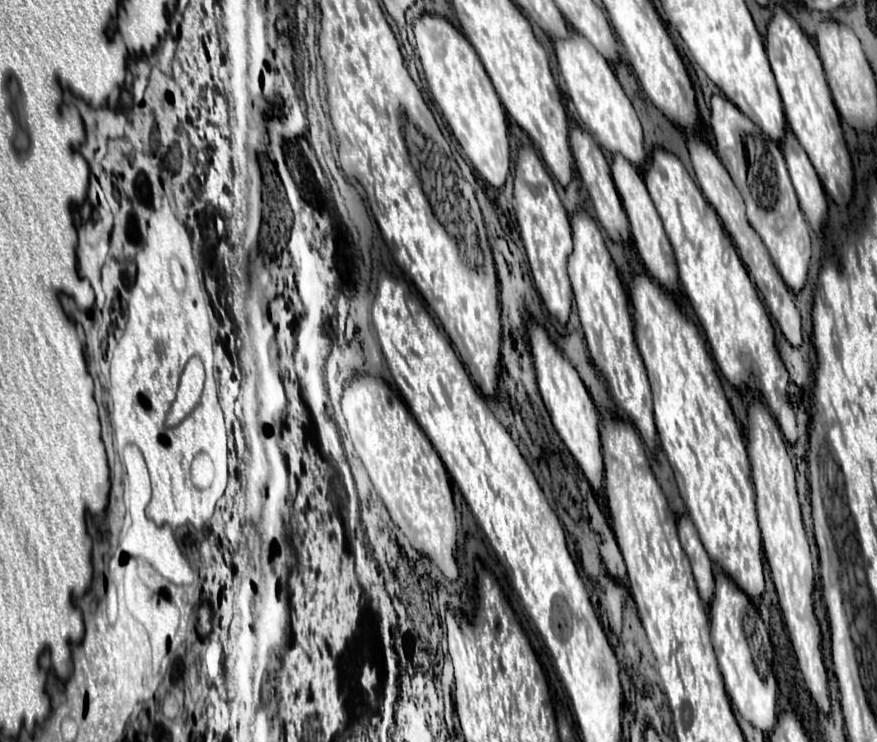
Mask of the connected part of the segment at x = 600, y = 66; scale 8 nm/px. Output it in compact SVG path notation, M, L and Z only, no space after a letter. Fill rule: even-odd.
M570 28L568 38L554 38L554 50L568 94L586 132L596 138L602 150L608 150L610 154L622 154L634 166L642 166L646 162L642 146L642 124L606 58L602 58L602 54L594 50L592 42L588 38L582 38L582 34L578 34L578 30L574 28Z

